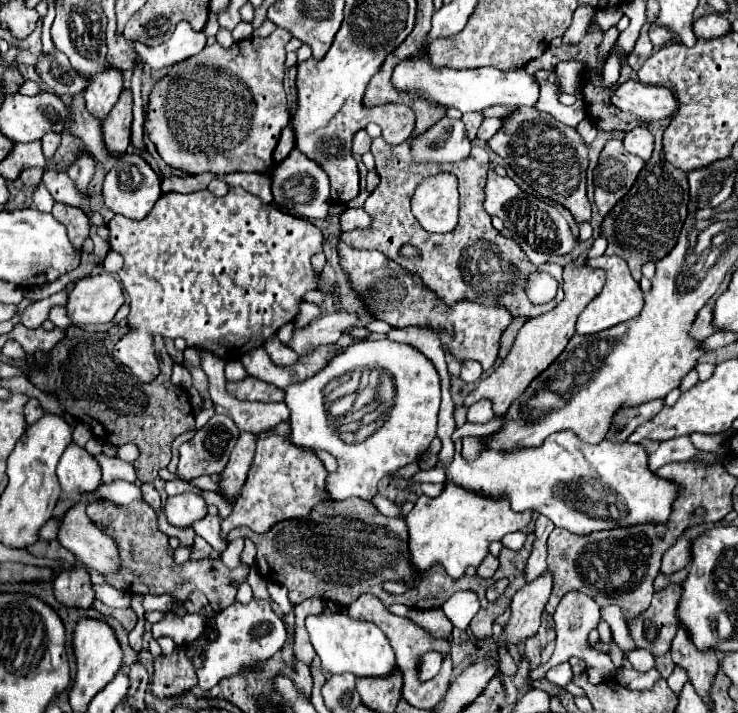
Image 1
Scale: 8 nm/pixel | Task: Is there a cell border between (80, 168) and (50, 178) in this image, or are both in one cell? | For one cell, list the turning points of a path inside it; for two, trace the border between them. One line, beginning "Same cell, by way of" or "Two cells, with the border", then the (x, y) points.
Two cells, with the border (65, 171), (65, 173), (76, 183), (76, 188), (80, 191), (81, 197), (83, 197), (83, 199), (86, 201)

